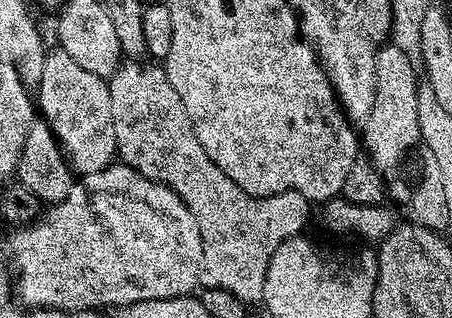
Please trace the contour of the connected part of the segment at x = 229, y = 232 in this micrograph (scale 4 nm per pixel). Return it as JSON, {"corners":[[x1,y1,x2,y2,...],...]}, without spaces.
{"corners":[[124,62,108,80,110,114,114,122,119,159,146,179,156,180,174,189,178,198,183,200,190,210,198,226,198,234,202,238,199,283,204,288,230,290,230,294,245,302,263,301,270,260,274,258,282,242,291,240,305,231,303,228,308,220,310,201,300,192,280,192,277,196,258,197,242,190,242,186,233,182,210,158,210,154,202,150,198,134,194,134,194,126,186,114,186,106,182,106,178,90,170,86,163,67,152,67,156,68,147,68,144,62]]}

